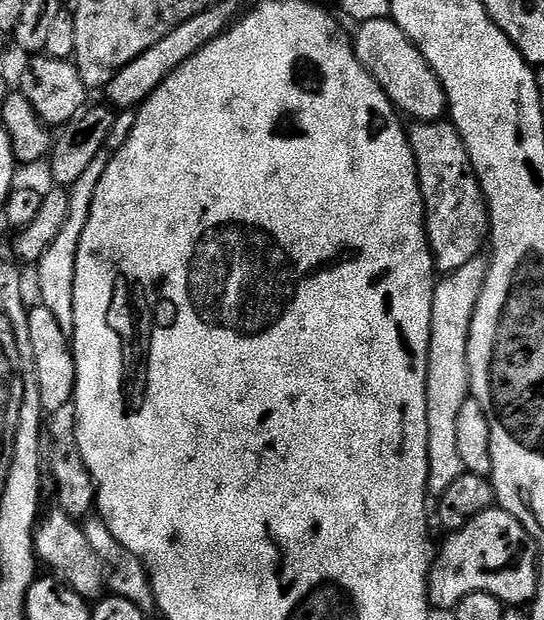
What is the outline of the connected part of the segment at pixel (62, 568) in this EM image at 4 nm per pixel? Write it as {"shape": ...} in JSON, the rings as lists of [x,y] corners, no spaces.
{"shape":[[[52,509],[40,518],[35,529],[35,554],[38,562],[48,567],[50,574],[64,583],[73,593],[88,601],[98,601],[105,595],[105,568],[93,553],[86,530],[65,512]]]}

